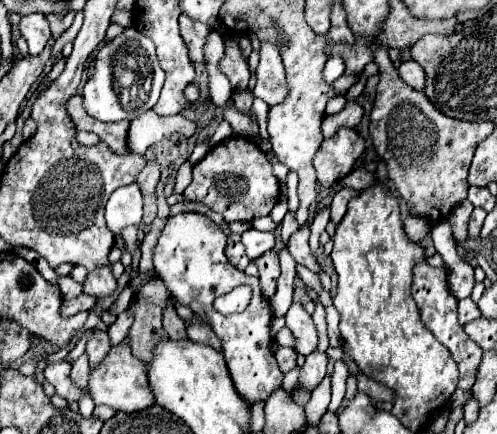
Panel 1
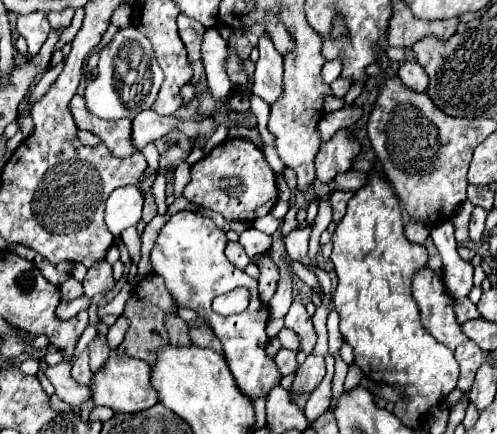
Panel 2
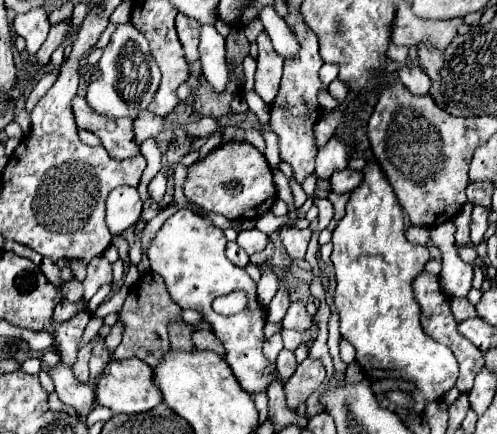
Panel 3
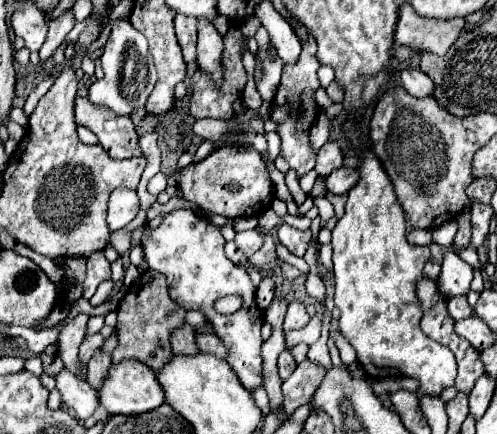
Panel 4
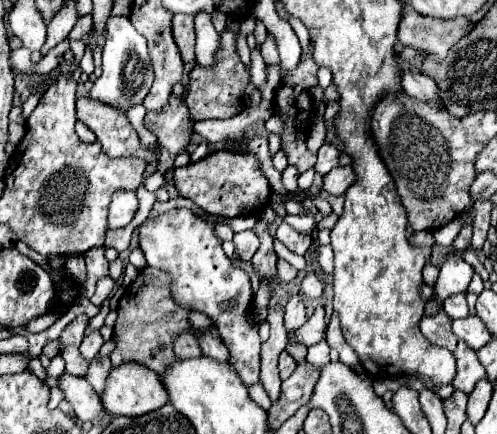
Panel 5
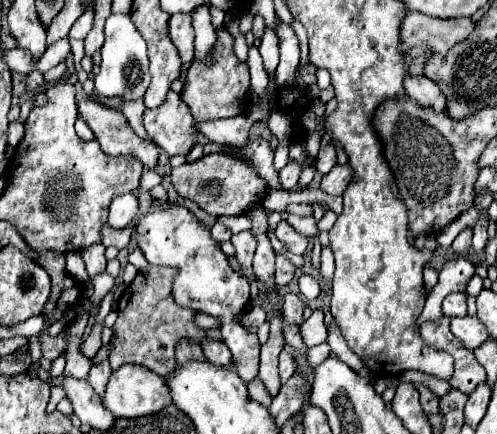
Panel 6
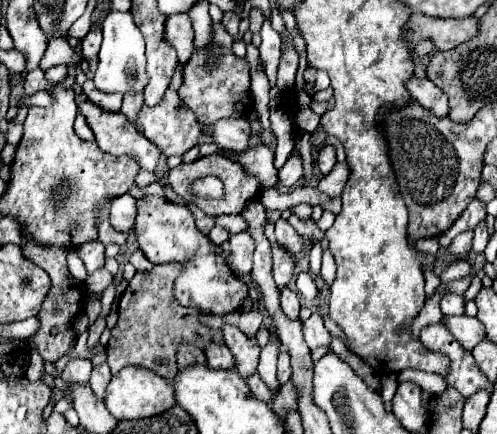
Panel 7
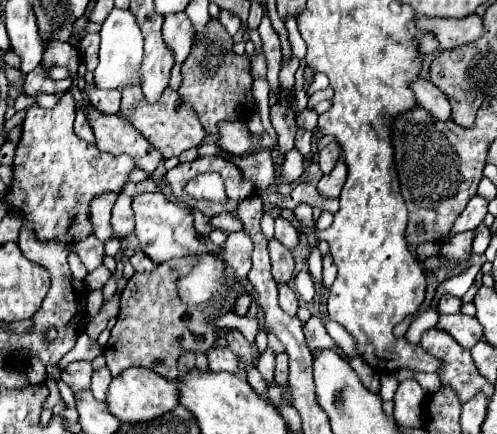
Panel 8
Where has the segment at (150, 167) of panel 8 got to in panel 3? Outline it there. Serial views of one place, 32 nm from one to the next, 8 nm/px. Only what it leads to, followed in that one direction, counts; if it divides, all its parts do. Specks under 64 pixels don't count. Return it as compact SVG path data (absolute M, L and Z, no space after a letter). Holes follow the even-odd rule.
M74 96L72 112L78 128L94 132L102 140L102 146L110 152L110 156L128 158L140 152L140 148L136 148L136 142L132 140L132 120L108 120L108 116L96 116L96 112L86 106L86 100L82 96Z

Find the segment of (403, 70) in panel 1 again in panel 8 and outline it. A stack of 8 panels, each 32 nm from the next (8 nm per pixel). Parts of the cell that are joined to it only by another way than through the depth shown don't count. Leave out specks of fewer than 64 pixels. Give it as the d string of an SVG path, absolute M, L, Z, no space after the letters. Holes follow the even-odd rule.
M422 78L414 80L410 84L410 88L414 90L414 96L422 108L432 112L432 116L436 116L440 120L450 120L452 108L450 108L446 94L440 88L436 88L430 80L422 80Z

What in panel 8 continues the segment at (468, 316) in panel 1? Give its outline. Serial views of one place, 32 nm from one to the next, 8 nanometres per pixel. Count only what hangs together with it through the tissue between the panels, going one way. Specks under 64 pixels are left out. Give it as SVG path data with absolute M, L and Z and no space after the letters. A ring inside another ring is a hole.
M444 294L438 302L438 308L440 308L440 314L458 314L462 308L462 300L452 294Z

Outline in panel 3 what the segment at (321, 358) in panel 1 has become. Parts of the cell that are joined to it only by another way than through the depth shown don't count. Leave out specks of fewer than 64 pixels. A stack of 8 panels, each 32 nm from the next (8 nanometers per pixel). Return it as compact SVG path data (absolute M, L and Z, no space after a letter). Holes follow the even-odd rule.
M306 358L294 372L294 376L288 380L288 384L284 386L286 390L286 398L288 398L288 406L296 408L300 402L306 402L306 398L322 384L326 376L324 364L318 358Z

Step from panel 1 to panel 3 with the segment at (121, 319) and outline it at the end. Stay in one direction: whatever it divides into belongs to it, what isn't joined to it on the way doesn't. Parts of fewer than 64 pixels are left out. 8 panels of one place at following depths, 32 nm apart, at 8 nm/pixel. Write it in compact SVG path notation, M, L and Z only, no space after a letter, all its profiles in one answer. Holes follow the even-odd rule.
M118 320L118 322L112 326L110 334L106 336L106 348L108 348L110 352L114 352L116 346L122 342L122 332L124 332L124 324Z

